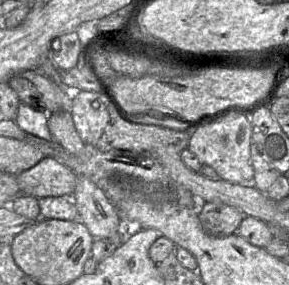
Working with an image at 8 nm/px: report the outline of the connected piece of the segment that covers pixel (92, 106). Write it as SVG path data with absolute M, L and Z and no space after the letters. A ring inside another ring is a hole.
M102 92L71 93L69 109L76 131L85 144L95 146L102 136L109 121L108 104Z

